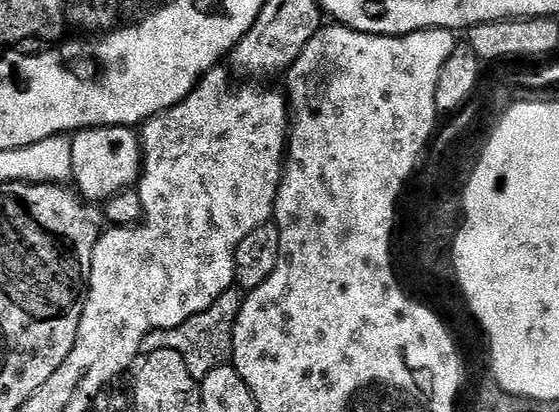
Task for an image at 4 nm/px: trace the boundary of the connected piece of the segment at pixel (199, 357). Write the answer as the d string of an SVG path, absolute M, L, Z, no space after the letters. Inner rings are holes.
M234 287L223 291L207 311L199 311L199 315L191 315L179 327L174 329L154 329L148 333L141 344L141 353L148 355L160 349L179 351L183 355L183 363L187 363L187 371L200 383L211 371L215 371L221 365L230 364L233 355L233 336L235 335L235 323L239 319L239 311L243 311L246 290Z

